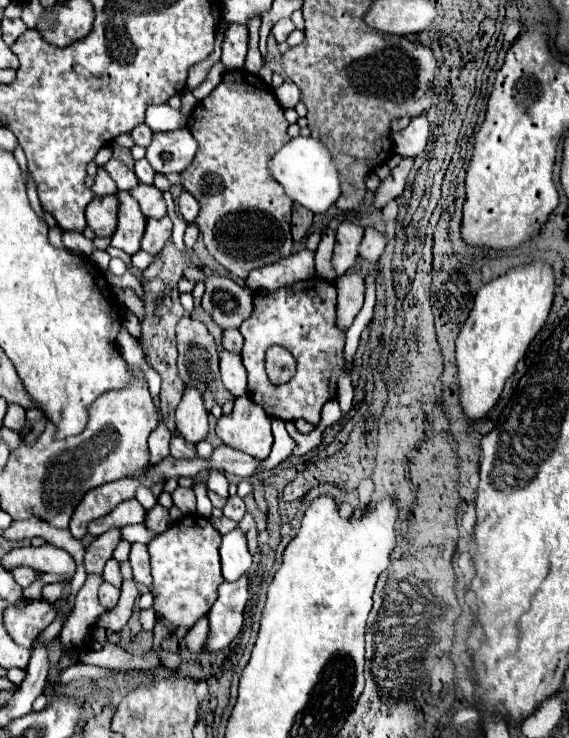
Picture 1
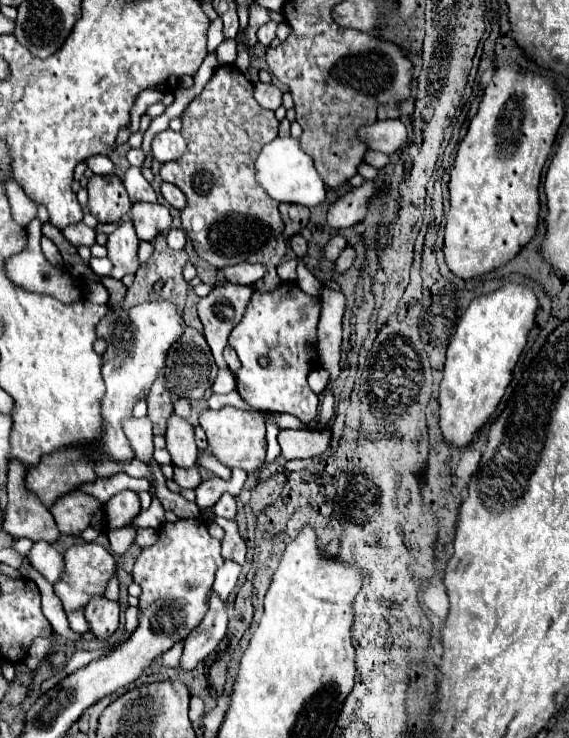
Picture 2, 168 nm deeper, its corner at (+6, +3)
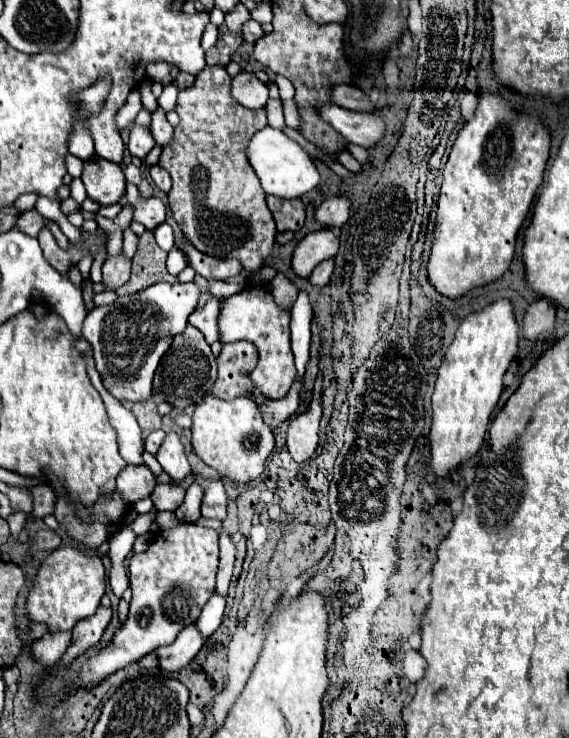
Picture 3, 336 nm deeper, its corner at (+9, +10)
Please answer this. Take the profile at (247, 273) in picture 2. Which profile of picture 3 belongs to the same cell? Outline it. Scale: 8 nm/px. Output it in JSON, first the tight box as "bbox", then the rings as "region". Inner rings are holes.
{"bbox":[184,244,242,280],"region":[[[184,244],[184,254],[188,258],[188,264],[196,270],[196,274],[204,278],[214,278],[214,280],[228,280],[232,276],[238,276],[242,272],[240,262],[236,260],[224,260],[224,258],[214,258],[208,254],[198,252],[190,244]]]}

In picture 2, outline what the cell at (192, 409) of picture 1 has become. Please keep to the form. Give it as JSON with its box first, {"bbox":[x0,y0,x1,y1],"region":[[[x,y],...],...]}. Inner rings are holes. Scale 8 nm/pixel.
{"bbox":[167,415,197,469],"region":[[[171,415],[167,421],[167,451],[171,455],[171,465],[181,469],[191,469],[197,465],[197,445],[193,441],[193,425],[185,419]]]}

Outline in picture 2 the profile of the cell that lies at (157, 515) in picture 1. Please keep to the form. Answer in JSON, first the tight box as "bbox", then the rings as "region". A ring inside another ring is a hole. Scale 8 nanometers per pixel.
{"bbox":[107,527,137,555],"region":[[[131,527],[109,529],[107,537],[109,537],[109,543],[111,543],[111,551],[115,555],[125,555],[129,545],[131,545],[131,541],[135,539],[135,533],[137,533],[137,529],[131,529]]]}

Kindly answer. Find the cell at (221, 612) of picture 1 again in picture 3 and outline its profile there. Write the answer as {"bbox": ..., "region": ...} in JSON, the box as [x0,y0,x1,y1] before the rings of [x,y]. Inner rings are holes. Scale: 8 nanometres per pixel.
{"bbox":[156,624,206,672],"region":[[[196,624],[186,626],[172,644],[156,650],[156,654],[160,656],[160,668],[174,672],[188,666],[204,644],[206,638],[196,630]]]}

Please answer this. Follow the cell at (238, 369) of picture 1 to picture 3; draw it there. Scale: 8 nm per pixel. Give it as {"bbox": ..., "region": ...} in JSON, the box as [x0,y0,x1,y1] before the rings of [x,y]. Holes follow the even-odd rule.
{"bbox":[188,296,224,344],"region":[[[212,296],[202,308],[194,310],[190,314],[190,318],[188,318],[188,322],[192,326],[196,326],[204,334],[208,344],[214,344],[214,342],[220,340],[220,334],[218,334],[218,316],[220,316],[220,302],[222,300],[224,298]]]}

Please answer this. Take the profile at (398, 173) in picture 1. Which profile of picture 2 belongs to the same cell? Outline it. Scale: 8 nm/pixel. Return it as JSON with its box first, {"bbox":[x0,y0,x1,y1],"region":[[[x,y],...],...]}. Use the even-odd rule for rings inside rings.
{"bbox":[327,181,375,229],"region":[[[365,181],[361,187],[351,189],[343,197],[339,197],[327,211],[327,225],[333,229],[357,225],[367,213],[367,203],[373,191],[375,191],[373,181]]]}

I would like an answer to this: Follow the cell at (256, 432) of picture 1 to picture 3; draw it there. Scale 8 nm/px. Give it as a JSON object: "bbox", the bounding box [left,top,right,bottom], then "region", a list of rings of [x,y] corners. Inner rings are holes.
{"bbox":[192,396,274,482],"region":[[[204,396],[192,414],[192,448],[208,466],[218,470],[220,476],[234,482],[250,482],[262,474],[266,458],[274,450],[274,434],[262,422],[252,398],[238,396],[232,400],[220,400]]]}

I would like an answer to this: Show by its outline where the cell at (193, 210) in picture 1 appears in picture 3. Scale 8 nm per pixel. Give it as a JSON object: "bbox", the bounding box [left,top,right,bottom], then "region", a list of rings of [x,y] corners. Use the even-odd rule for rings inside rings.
{"bbox":[150,166,172,192],"region":[[[152,166],[150,174],[152,174],[152,180],[154,180],[154,184],[156,184],[156,186],[158,186],[162,192],[168,192],[168,190],[172,188],[170,174],[168,174],[166,170],[162,170],[160,166]]]}

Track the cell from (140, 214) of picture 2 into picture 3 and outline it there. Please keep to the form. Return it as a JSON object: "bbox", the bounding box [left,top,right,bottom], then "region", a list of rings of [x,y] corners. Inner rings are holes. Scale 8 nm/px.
{"bbox":[126,184,166,230],"region":[[[134,184],[126,186],[126,204],[132,208],[132,220],[154,230],[166,220],[166,206],[160,198],[142,198],[140,190]]]}

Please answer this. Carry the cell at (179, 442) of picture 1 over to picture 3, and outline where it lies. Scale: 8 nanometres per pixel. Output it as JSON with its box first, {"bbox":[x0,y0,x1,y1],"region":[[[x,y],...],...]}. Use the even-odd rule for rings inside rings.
{"bbox":[146,430,164,454],"region":[[[154,430],[154,432],[150,432],[150,434],[146,436],[146,452],[156,454],[158,448],[160,448],[160,444],[162,444],[162,440],[164,440],[164,430]]]}

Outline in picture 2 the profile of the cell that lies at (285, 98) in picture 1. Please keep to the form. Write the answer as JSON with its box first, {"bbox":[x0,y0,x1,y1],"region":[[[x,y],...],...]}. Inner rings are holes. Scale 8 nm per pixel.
{"bbox":[253,81,281,111],"region":[[[257,81],[253,85],[253,95],[257,99],[257,103],[263,107],[263,109],[271,109],[275,111],[277,107],[281,107],[281,91],[275,87],[275,85],[267,85],[267,83],[261,83]]]}

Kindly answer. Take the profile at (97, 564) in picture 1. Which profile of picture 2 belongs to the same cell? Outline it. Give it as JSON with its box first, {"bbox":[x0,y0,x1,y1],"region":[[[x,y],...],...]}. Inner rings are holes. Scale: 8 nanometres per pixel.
{"bbox":[53,543,115,613],"region":[[[97,543],[73,545],[65,551],[63,559],[65,559],[65,569],[63,569],[59,581],[53,587],[55,587],[55,595],[61,599],[61,605],[63,605],[65,613],[81,611],[81,609],[85,609],[85,605],[91,599],[103,597],[105,587],[115,573],[115,559],[105,547],[101,547]]]}

